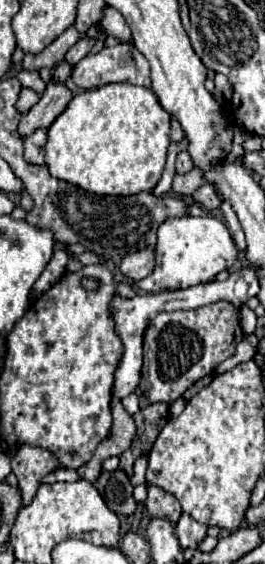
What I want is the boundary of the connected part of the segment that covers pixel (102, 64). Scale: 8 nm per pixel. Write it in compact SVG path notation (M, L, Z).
M121 42L113 48L103 48L95 54L87 54L85 58L81 58L73 66L71 80L75 82L75 86L85 88L85 90L91 90L91 88L97 88L97 86L103 86L103 84L111 84L111 82L129 82L129 84L135 84L135 86L151 88L149 62L131 42Z

